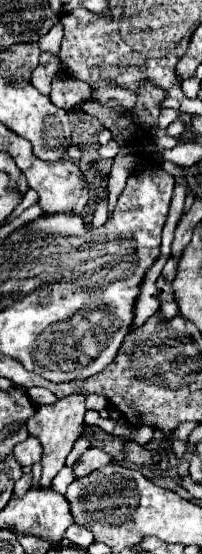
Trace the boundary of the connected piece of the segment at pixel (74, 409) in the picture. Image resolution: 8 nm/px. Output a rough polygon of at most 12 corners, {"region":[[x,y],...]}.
{"region":[[85,396],[39,406],[27,420],[43,444],[41,488],[81,436]]}

